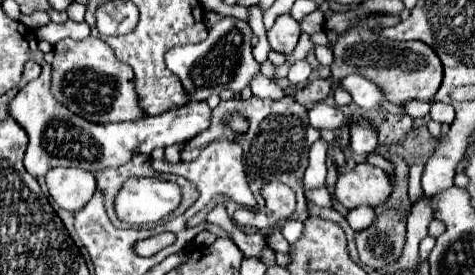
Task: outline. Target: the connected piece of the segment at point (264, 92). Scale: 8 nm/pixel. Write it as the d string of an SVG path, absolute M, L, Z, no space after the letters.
M258 73L252 79L250 87L252 87L252 93L260 99L282 99L286 95L284 89L274 79L266 79L262 73Z

